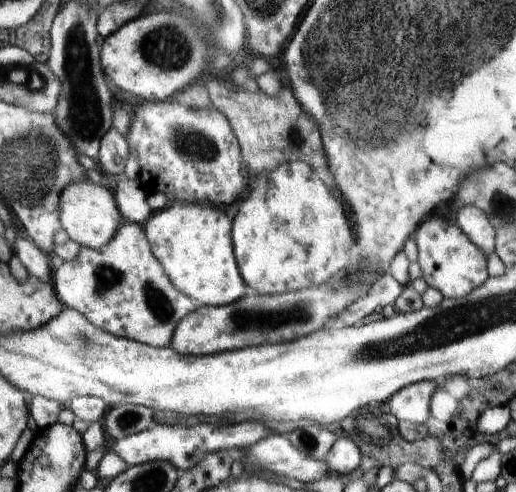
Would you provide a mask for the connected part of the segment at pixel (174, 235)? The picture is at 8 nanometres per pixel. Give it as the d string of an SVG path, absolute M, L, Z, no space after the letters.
M169 205L149 216L143 228L153 255L177 291L203 306L224 306L241 299L247 287L234 256L232 221L223 209Z

